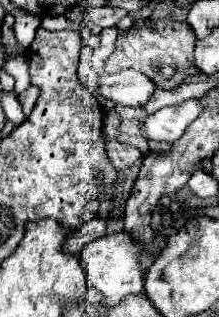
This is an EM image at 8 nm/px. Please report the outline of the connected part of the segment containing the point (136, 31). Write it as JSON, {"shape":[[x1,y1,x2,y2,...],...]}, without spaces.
{"shape":[[173,18,155,22,141,20,135,22,129,32,119,36,115,52,105,62,105,72,115,74,125,68,133,68,149,76,159,88,175,88,189,76,189,66,193,64,193,48,195,36,185,22,177,22]]}

